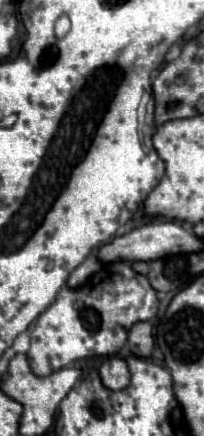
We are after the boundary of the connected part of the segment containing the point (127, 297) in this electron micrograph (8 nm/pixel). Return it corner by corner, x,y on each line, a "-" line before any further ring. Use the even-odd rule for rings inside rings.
116,262
114,266
108,266
106,274
104,274
104,286
94,284
94,288
82,286
80,290
72,290
72,288
64,286
60,290
60,294
56,296
54,304
50,304
50,308
46,308
46,312
40,314
40,318
36,320
36,326
30,334
32,342
30,342
30,350
26,356
28,356
28,362
32,366
32,372
36,376
48,376
50,372
56,372
56,370
60,370
60,368
64,368
80,358
114,354
128,340
130,328
136,322
152,320
156,316
156,312
158,312
156,290
150,286
146,276
134,272
128,262

